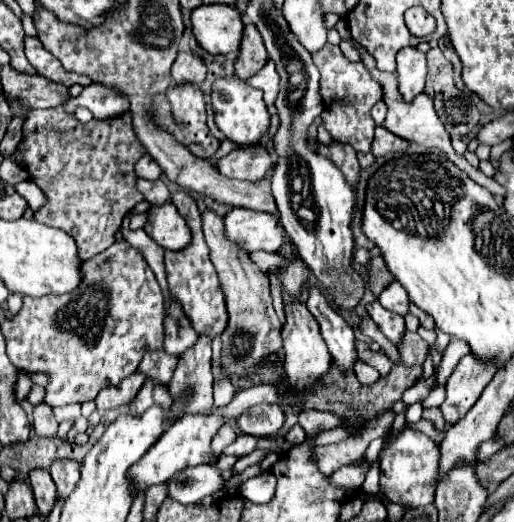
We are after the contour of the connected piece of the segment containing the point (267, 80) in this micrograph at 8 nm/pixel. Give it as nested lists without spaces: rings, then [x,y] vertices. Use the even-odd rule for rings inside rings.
[[[267,60],[265,68],[261,68],[261,72],[257,72],[255,76],[251,76],[247,80],[249,86],[263,90],[265,94],[265,104],[273,106],[277,100],[277,92],[279,92],[279,76],[277,76],[277,68],[273,64],[273,60]]]

